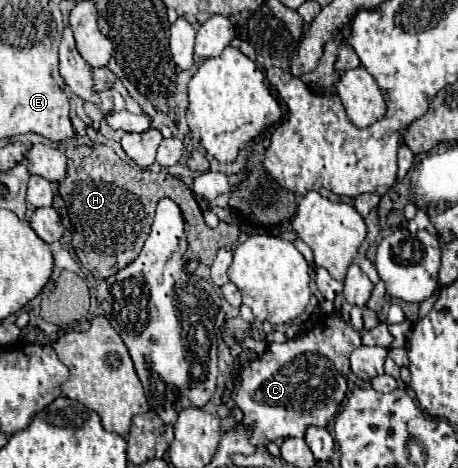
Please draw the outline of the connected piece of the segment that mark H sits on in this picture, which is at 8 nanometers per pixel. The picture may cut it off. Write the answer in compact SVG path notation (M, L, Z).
M106 145L68 149L66 157L68 169L64 181L58 183L58 191L72 221L72 245L76 255L94 277L108 279L138 257L144 241L148 239L156 205L164 197L180 205L186 225L184 233L188 239L184 255L186 263L196 259L210 267L220 247L234 245L238 241L238 225L220 221L216 229L208 229L192 191L170 173L152 173L148 169L128 165Z

